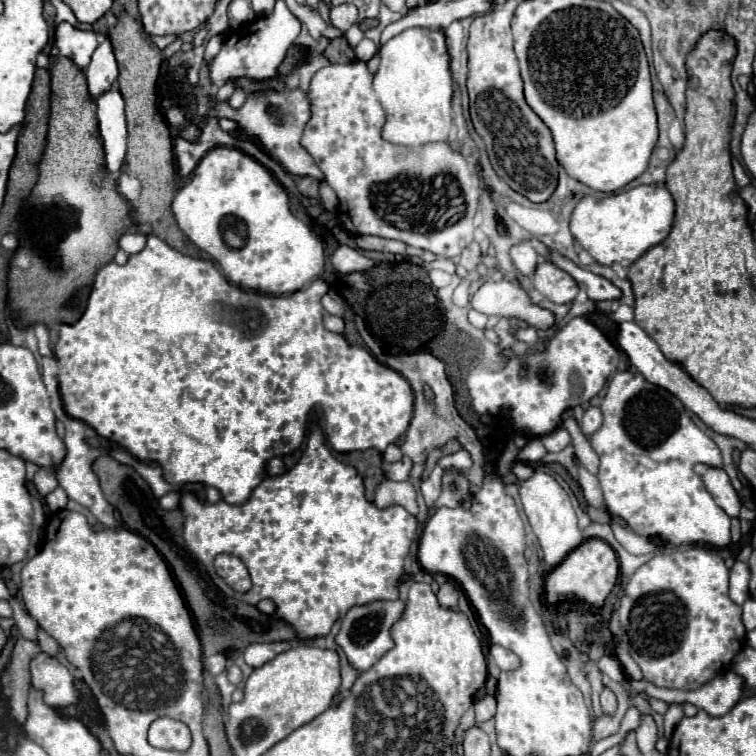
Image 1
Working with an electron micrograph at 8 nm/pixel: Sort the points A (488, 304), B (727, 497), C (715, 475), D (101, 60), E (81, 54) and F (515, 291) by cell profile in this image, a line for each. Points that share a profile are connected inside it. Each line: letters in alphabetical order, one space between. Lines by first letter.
A F
B C
D
E

